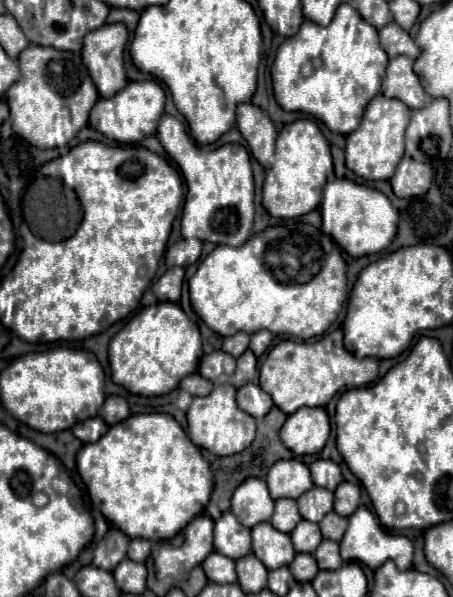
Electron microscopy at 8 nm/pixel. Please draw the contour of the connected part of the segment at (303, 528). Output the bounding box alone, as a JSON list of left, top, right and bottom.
[290,521,322,555]

